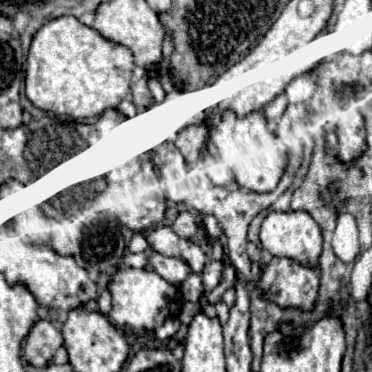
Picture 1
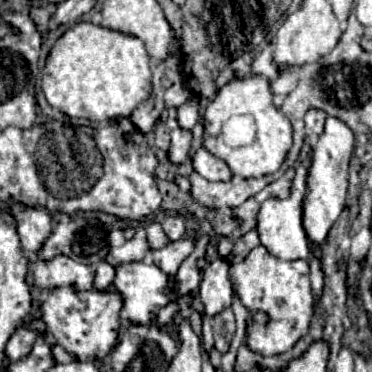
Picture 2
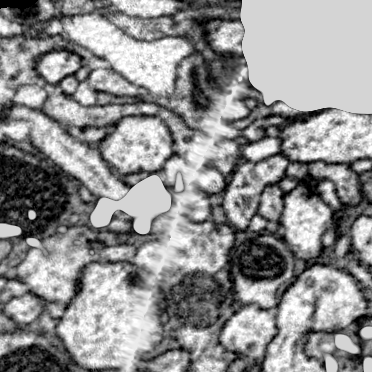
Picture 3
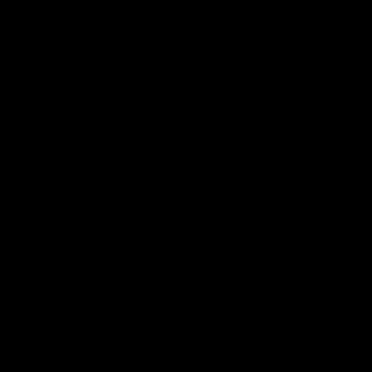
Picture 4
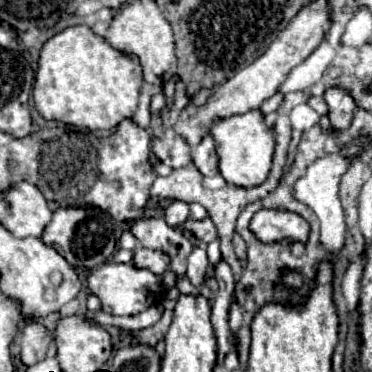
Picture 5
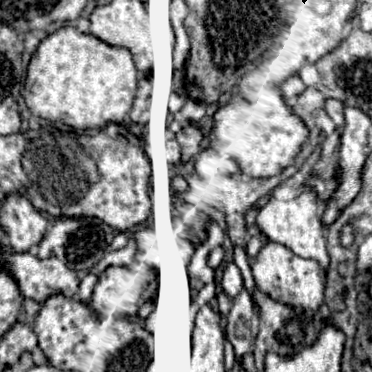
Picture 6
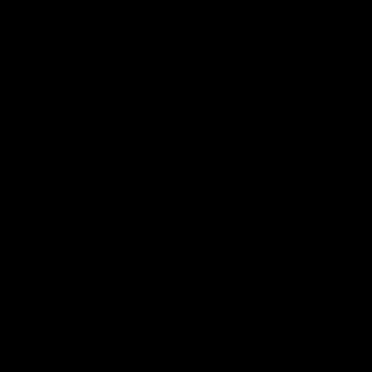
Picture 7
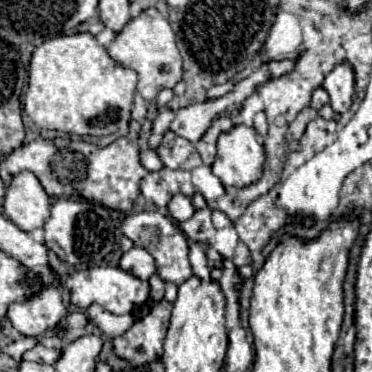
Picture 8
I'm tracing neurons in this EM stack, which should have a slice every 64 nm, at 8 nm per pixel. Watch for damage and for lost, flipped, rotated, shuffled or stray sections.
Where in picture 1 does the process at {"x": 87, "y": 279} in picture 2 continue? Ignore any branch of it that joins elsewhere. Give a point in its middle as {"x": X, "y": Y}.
{"x": 57, "y": 281}

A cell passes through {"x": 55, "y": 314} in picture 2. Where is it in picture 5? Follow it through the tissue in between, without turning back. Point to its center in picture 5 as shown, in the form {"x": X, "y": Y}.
{"x": 83, "y": 348}

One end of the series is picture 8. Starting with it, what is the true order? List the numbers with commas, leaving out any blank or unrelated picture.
8, 3, 5, 1, 6, 2

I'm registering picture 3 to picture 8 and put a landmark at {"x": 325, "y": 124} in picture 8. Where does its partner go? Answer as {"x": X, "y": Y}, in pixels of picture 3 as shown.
{"x": 89, "y": 72}

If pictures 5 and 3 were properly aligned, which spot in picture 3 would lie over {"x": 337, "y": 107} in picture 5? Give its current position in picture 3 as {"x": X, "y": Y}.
{"x": 70, "y": 65}

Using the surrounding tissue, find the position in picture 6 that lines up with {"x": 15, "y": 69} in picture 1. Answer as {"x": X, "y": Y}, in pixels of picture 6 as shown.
{"x": 12, "y": 81}

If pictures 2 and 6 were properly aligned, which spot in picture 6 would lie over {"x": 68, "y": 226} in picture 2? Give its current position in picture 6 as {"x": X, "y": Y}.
{"x": 64, "y": 231}

